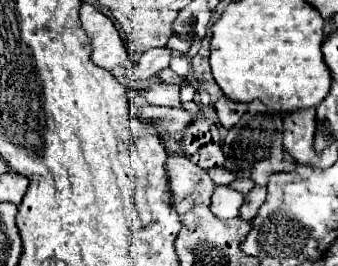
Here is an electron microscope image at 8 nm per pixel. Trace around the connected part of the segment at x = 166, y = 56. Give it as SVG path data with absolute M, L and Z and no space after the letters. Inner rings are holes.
M150 49L150 53L140 55L140 59L126 69L126 81L146 81L148 77L154 77L158 71L168 67L170 63L170 49Z

